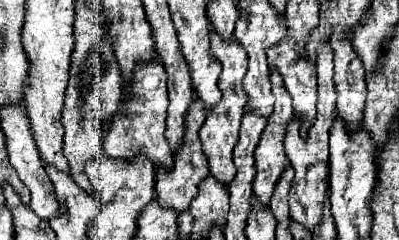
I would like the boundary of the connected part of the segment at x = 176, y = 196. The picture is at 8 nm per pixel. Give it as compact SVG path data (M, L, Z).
M198 99L192 101L190 105L190 113L186 117L186 141L184 141L184 147L182 151L178 151L178 155L174 157L174 167L172 171L156 171L156 201L160 207L166 207L166 209L174 209L176 213L184 213L188 211L190 207L190 201L198 195L198 185L202 183L202 179L208 177L208 163L206 163L206 157L202 153L202 147L200 147L200 141L198 141L198 129L202 127L204 119L206 119L206 113L202 111L202 103Z

